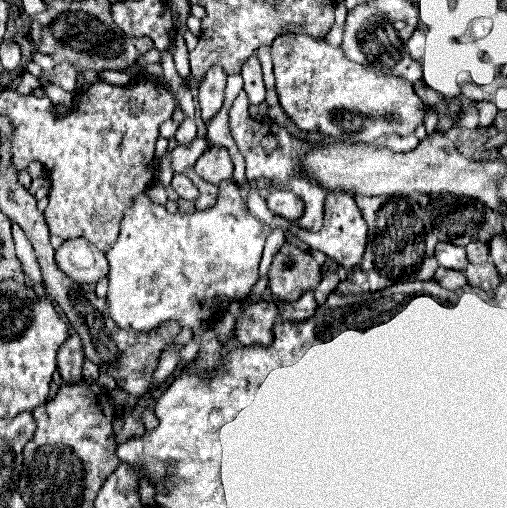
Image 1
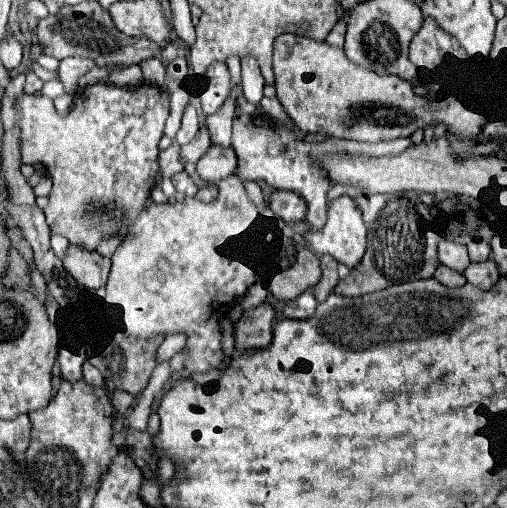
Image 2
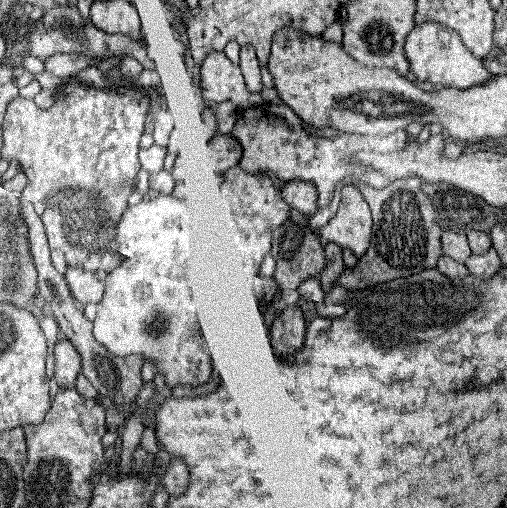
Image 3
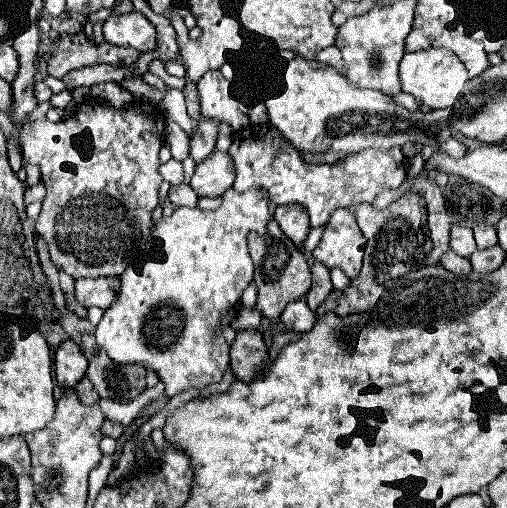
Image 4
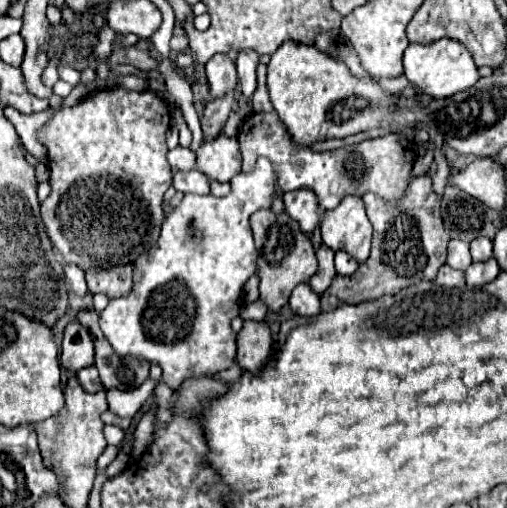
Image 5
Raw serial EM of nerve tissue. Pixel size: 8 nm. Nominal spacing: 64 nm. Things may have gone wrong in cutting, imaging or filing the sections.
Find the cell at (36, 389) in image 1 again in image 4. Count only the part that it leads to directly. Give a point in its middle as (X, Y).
(3, 380)

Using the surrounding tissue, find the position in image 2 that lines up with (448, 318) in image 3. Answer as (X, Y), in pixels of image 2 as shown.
(446, 327)

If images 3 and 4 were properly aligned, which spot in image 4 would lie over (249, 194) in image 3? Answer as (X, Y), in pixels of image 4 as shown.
(238, 218)

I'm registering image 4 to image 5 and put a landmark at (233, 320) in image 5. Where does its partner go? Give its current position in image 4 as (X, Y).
(227, 334)

